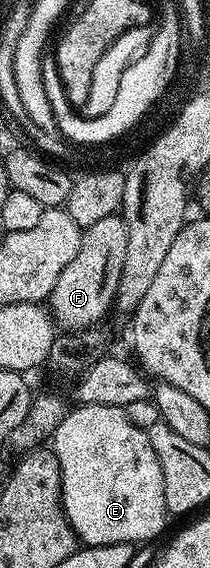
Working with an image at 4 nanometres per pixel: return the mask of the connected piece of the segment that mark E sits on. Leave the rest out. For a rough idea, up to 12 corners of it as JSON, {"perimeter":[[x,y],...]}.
{"perimeter":[[73,406],[50,436],[83,546],[139,545],[170,516],[147,430]]}

